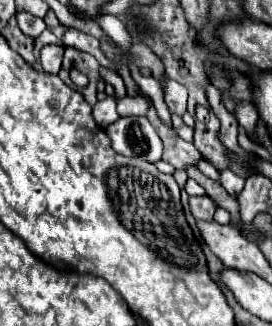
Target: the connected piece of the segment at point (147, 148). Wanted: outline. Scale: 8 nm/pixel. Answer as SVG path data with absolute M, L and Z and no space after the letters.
M145 116L119 118L111 126L107 126L105 132L111 138L115 152L123 156L139 156L147 162L161 160L161 138Z

